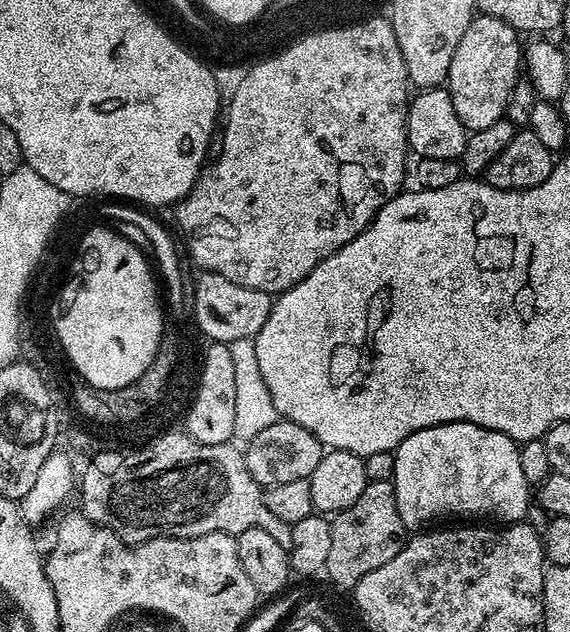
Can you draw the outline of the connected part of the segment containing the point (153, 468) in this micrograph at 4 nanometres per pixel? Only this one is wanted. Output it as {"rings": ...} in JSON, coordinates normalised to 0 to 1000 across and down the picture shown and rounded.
{"rings":[[[328,684],[316,685],[288,685],[282,691],[268,695],[261,704],[253,704],[247,710],[232,710],[226,717],[216,717],[211,710],[184,709],[174,717],[160,718],[154,737],[149,739],[147,748],[137,755],[137,786],[140,780],[140,799],[147,816],[156,818],[168,831],[179,832],[181,837],[200,840],[200,847],[214,851],[223,862],[247,862],[251,856],[261,856],[272,850],[346,850],[347,847],[368,847],[370,843],[405,843],[409,847],[425,840],[439,840],[451,837],[453,840],[467,840],[472,847],[491,861],[496,869],[509,866],[509,840],[512,832],[495,828],[495,821],[482,818],[470,804],[460,785],[460,771],[446,758],[446,752],[439,752],[439,745],[432,739],[432,726],[426,715],[418,709],[412,710],[412,703],[402,701],[396,704],[363,704],[361,701],[347,701],[337,691],[332,691]]]}

